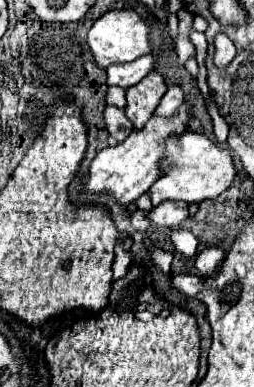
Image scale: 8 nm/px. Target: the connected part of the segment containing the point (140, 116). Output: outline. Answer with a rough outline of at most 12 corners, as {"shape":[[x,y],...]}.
{"shape":[[157,71],[127,89],[125,115],[135,129],[149,121],[165,91]]}

